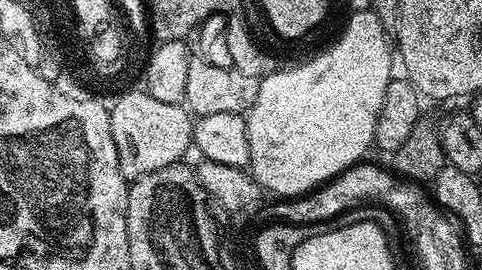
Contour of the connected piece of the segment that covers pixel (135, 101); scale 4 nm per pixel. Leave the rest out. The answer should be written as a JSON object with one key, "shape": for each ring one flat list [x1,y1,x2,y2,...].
{"shape":[[129,88,111,102,109,111,111,136,119,156,119,168,125,181,132,184,138,178,151,176,159,168,176,166,193,146,195,118,184,105,163,104,143,88]]}

